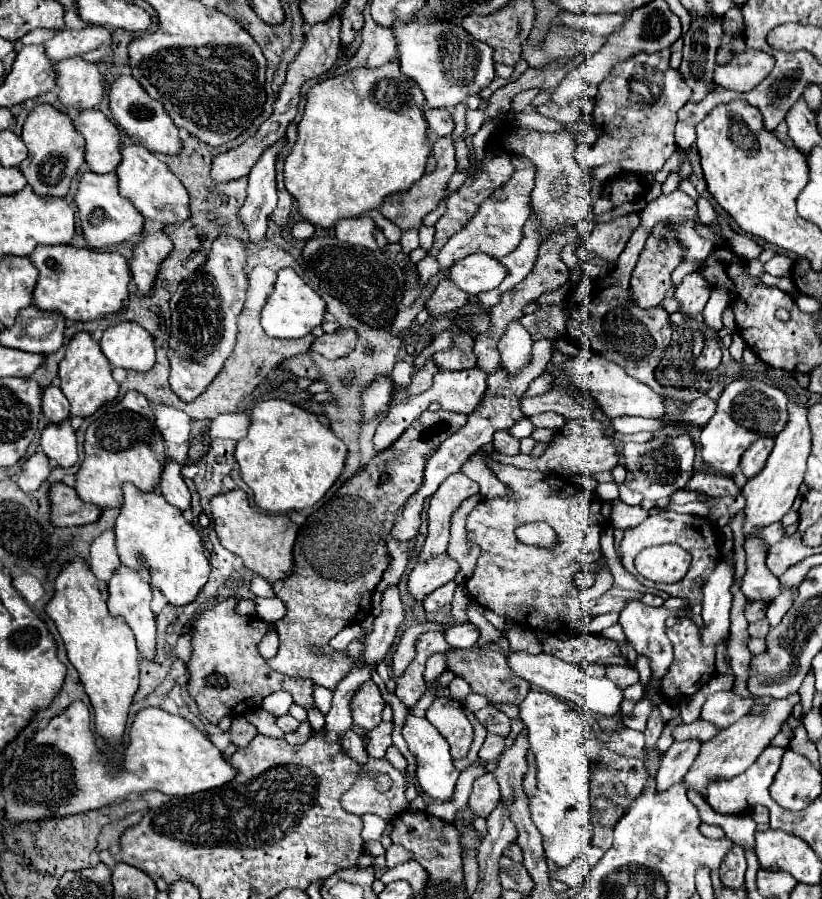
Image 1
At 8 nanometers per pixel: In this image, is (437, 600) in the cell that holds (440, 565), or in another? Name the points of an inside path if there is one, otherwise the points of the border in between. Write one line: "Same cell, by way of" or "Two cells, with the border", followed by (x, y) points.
Two cells, with the border (422, 602), (426, 595), (438, 590), (438, 587), (441, 587), (443, 584), (454, 580)

